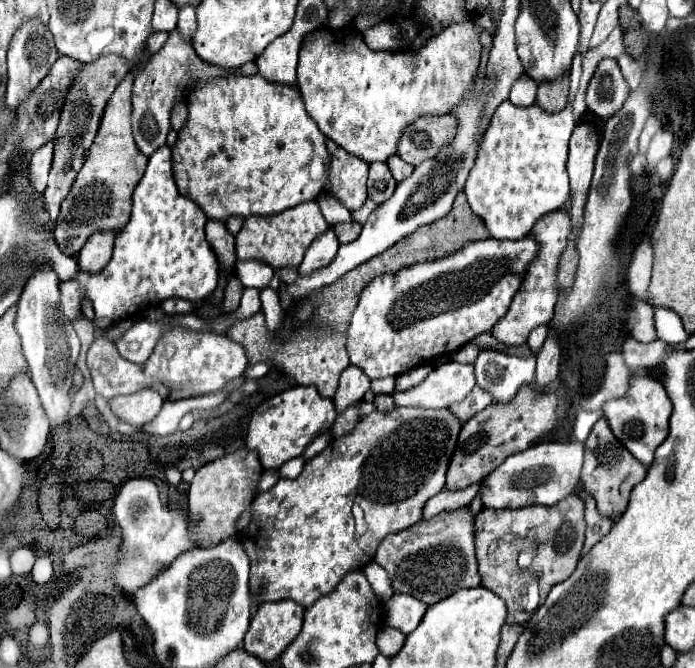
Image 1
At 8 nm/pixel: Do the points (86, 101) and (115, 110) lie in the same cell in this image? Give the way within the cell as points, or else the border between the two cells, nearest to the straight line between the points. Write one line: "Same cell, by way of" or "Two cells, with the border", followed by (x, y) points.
Two cells, with the border (74, 181), (96, 138), (104, 109), (112, 93), (116, 90), (118, 83), (132, 69)

